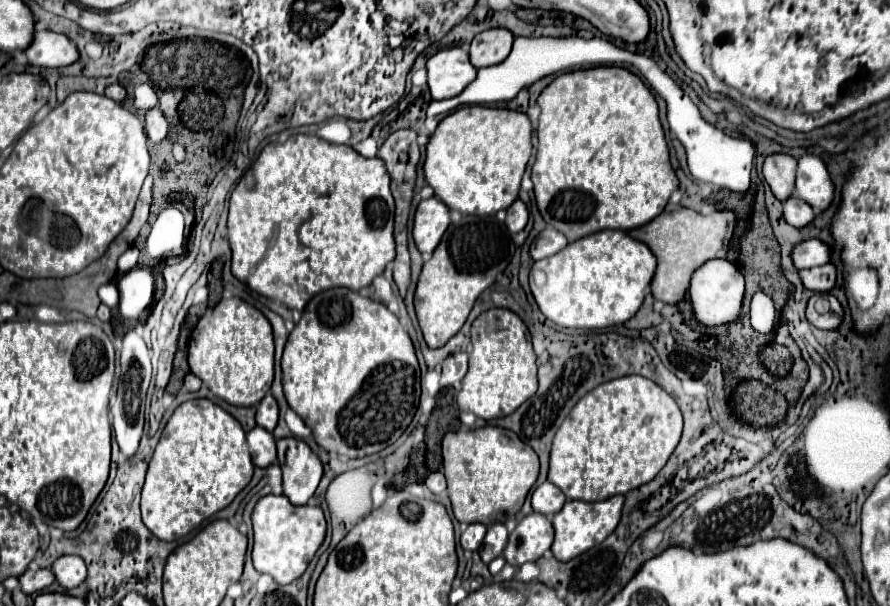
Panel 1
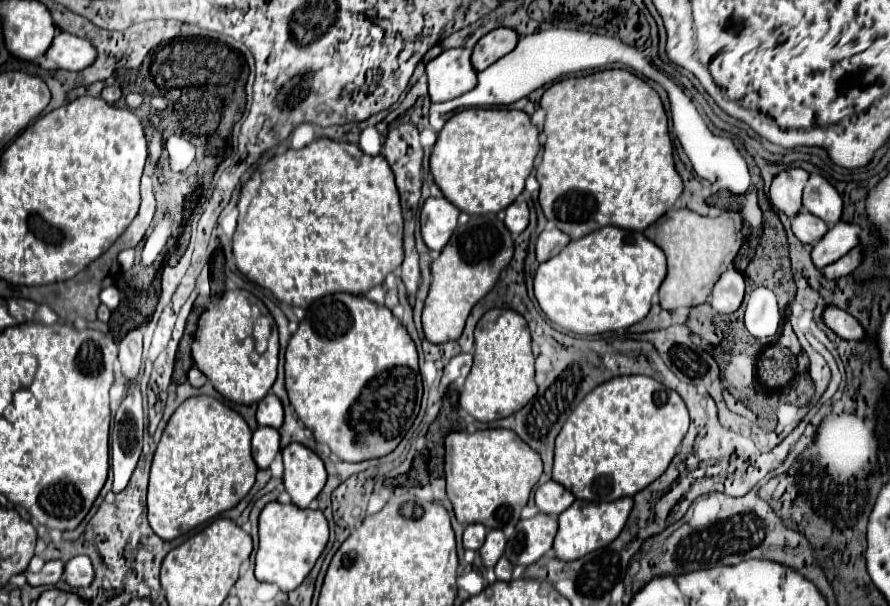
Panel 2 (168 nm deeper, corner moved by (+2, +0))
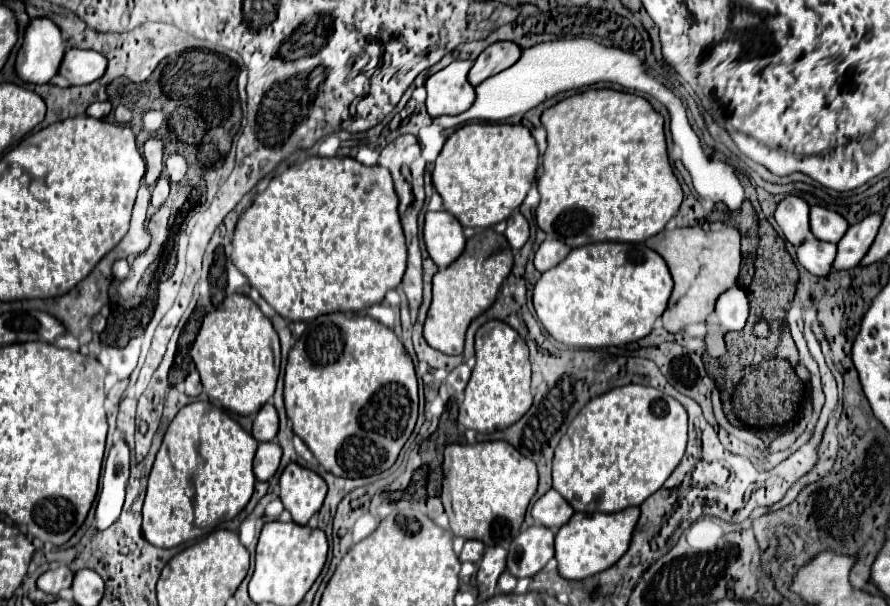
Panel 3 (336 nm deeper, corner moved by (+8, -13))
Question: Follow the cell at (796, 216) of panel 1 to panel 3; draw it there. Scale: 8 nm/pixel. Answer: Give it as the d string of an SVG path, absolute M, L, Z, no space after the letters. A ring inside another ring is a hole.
M815 238L807 240L807 244L801 244L797 248L799 264L817 278L827 278L833 272L835 254L837 254L835 244L821 242L821 240L815 240Z

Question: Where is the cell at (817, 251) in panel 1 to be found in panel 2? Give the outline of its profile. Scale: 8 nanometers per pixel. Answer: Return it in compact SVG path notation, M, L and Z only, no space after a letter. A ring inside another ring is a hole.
M837 223L831 227L811 249L811 261L815 267L825 267L851 251L859 241L859 229L851 223Z

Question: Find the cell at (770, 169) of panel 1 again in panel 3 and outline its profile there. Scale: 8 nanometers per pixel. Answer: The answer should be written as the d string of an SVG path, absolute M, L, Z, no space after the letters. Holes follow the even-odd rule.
M787 196L779 202L775 220L783 230L783 236L793 244L801 246L805 240L813 238L809 228L809 204L803 198Z

